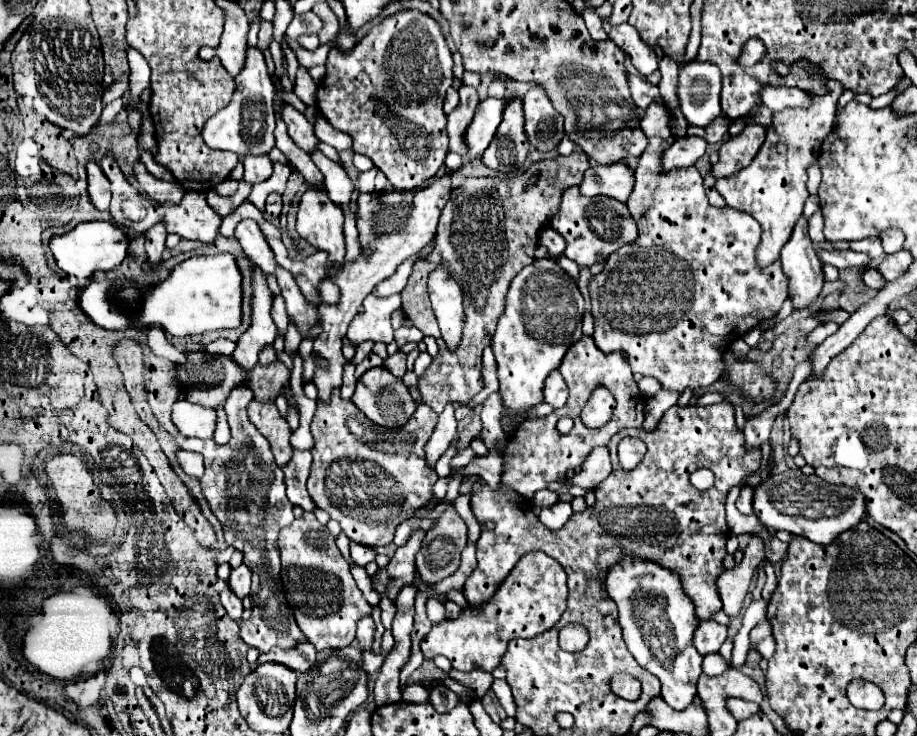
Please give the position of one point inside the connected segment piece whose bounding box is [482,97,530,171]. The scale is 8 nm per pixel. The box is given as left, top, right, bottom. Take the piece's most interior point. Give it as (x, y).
(508, 149)

